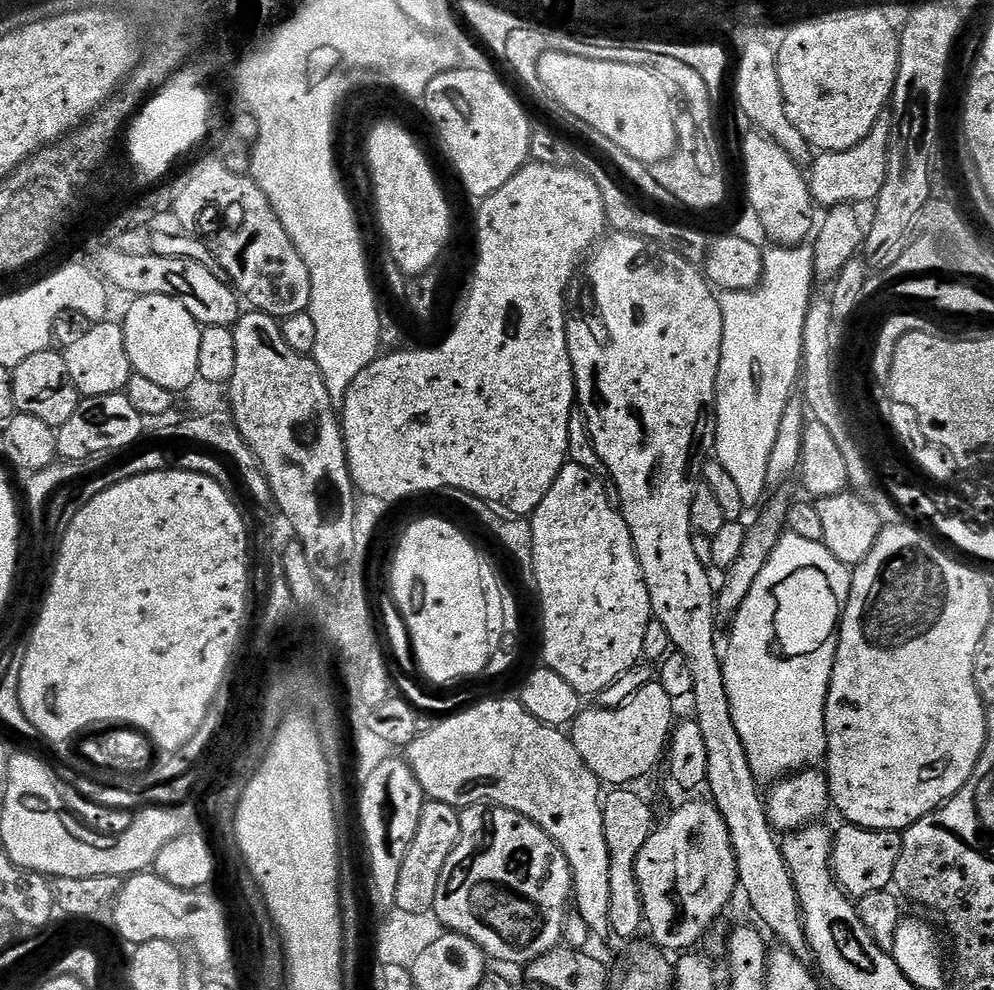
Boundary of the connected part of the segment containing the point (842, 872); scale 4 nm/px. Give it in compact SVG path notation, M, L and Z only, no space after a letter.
M841 823L841 828L835 829L832 837L832 877L837 884L853 898L859 898L866 894L874 894L874 890L888 888L894 878L894 870L898 866L898 854L902 850L903 835L898 832L886 830L870 830L860 828L857 824Z

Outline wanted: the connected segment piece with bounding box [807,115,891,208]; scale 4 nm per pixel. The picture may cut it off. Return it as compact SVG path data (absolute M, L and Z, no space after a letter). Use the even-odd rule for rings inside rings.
M883 115L871 128L870 134L850 151L819 153L813 159L815 162L812 172L810 170L807 173L808 188L812 191L813 201L817 205L824 205L824 208L874 202L885 185L890 136L891 121L887 115Z

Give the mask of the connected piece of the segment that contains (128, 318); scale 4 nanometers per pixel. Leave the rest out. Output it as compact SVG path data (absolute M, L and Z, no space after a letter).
M166 294L137 296L131 302L122 323L132 371L142 374L142 378L150 378L157 386L166 386L173 394L184 394L200 375L198 353L202 325L178 298L166 298Z

